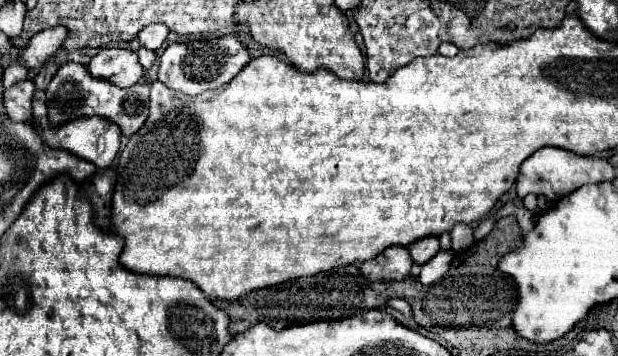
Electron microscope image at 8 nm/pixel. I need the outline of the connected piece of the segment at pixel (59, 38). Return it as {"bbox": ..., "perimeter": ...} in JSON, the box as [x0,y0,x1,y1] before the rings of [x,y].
{"bbox":[18,26,68,70],"perimeter":[[[56,26],[56,28],[46,28],[38,34],[34,34],[24,48],[18,48],[18,60],[26,64],[30,70],[40,68],[42,64],[48,64],[54,60],[54,56],[64,48],[68,28],[66,26]]]}

